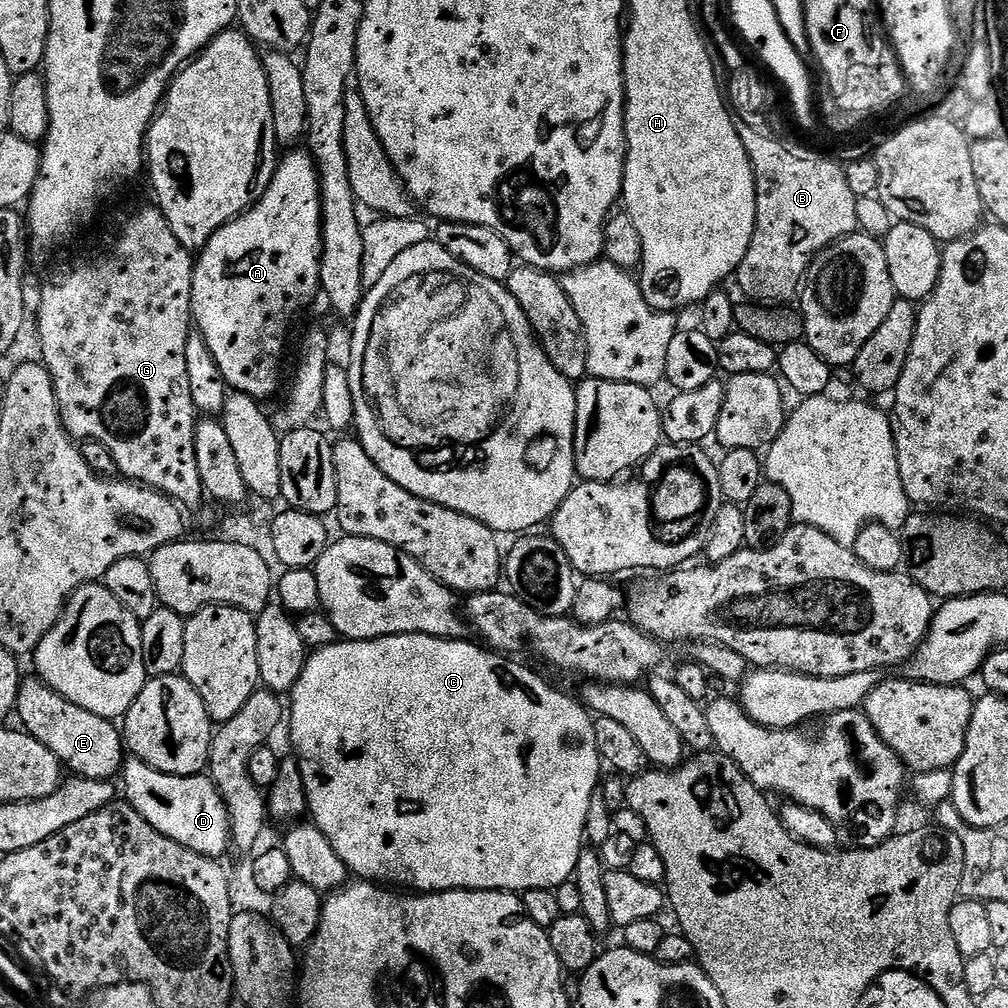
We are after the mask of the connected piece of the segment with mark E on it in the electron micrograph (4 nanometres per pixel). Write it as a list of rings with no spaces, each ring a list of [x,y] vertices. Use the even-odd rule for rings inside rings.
[[[24,678],[20,681],[20,693],[14,711],[16,716],[20,715],[19,727],[34,738],[38,738],[38,742],[42,742],[42,746],[46,746],[46,750],[50,750],[50,754],[54,754],[54,758],[58,758],[71,775],[99,780],[119,777],[126,759],[126,745],[121,729],[111,720],[102,718],[98,714],[90,714],[90,710],[82,710],[82,706],[74,706],[74,702],[62,698],[62,694],[58,694],[43,680],[31,679]]]

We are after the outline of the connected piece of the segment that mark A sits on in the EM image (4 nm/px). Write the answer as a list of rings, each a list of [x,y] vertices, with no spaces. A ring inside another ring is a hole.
[[[288,150],[288,152],[279,157],[278,163],[276,165],[276,172],[272,176],[272,181],[270,186],[262,194],[262,198],[257,200],[247,212],[243,212],[240,216],[236,216],[232,219],[226,226],[222,226],[216,233],[210,238],[210,242],[206,242],[206,246],[201,248],[198,255],[194,260],[194,278],[192,279],[192,319],[194,321],[195,327],[201,334],[206,338],[206,346],[210,346],[210,354],[214,354],[214,362],[218,362],[218,370],[222,370],[222,378],[226,378],[229,389],[232,392],[245,392],[248,396],[254,396],[257,400],[264,402],[267,401],[267,396],[272,396],[280,388],[280,367],[284,364],[284,347],[288,344],[288,331],[292,328],[292,319],[311,302],[315,296],[319,297],[321,295],[320,290],[320,255],[322,254],[322,214],[320,213],[320,175],[316,169],[316,164],[312,161],[312,153],[307,150],[301,150],[301,152],[292,152],[296,150]]]

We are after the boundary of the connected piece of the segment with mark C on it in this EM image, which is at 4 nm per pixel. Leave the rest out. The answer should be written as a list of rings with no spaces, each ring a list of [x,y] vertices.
[[[402,634],[401,636],[383,636],[373,640],[346,640],[317,648],[311,653],[302,670],[302,678],[292,688],[290,693],[290,715],[286,720],[286,729],[292,735],[292,748],[297,760],[300,761],[302,770],[302,782],[306,782],[306,798],[308,799],[308,816],[311,823],[315,824],[326,838],[330,838],[330,846],[346,862],[349,873],[353,877],[364,882],[375,882],[381,886],[395,886],[400,890],[415,890],[420,894],[429,892],[515,892],[523,894],[530,890],[542,890],[543,888],[557,889],[569,883],[576,875],[578,858],[580,853],[585,851],[586,837],[584,827],[586,826],[586,814],[590,814],[590,802],[594,794],[601,787],[602,761],[598,754],[598,742],[594,742],[594,720],[587,707],[579,699],[571,700],[564,692],[559,692],[556,688],[551,688],[542,677],[536,672],[531,672],[528,668],[523,668],[520,664],[515,664],[515,659],[501,654],[495,650],[489,650],[479,643],[471,644],[471,639],[443,640],[433,636],[423,636],[422,634]]]

